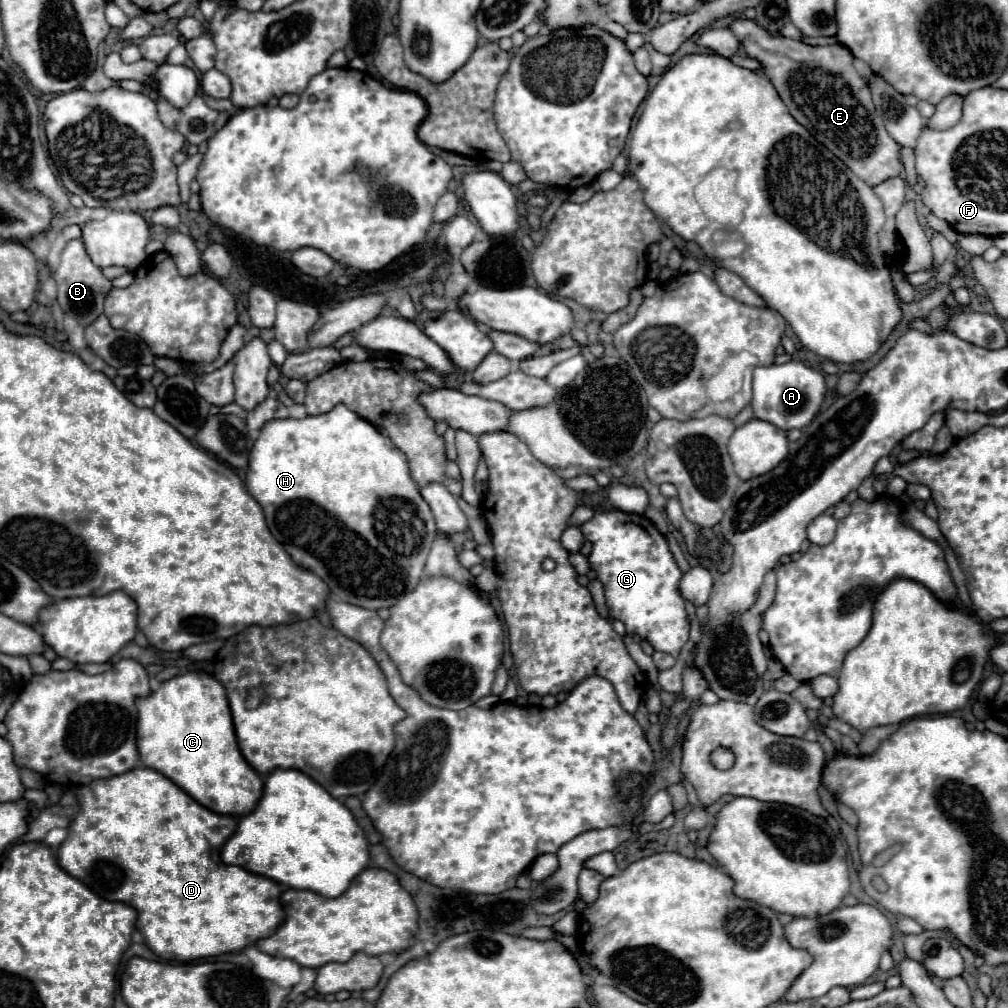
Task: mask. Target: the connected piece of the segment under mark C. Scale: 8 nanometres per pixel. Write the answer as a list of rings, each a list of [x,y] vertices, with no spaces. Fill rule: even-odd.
[[[191,671],[177,675],[163,681],[157,691],[145,697],[137,697],[137,751],[145,767],[169,777],[175,785],[185,789],[185,793],[189,793],[197,803],[205,805],[213,813],[245,815],[253,811],[261,797],[263,779],[239,751],[227,693],[223,685],[209,673]]]

